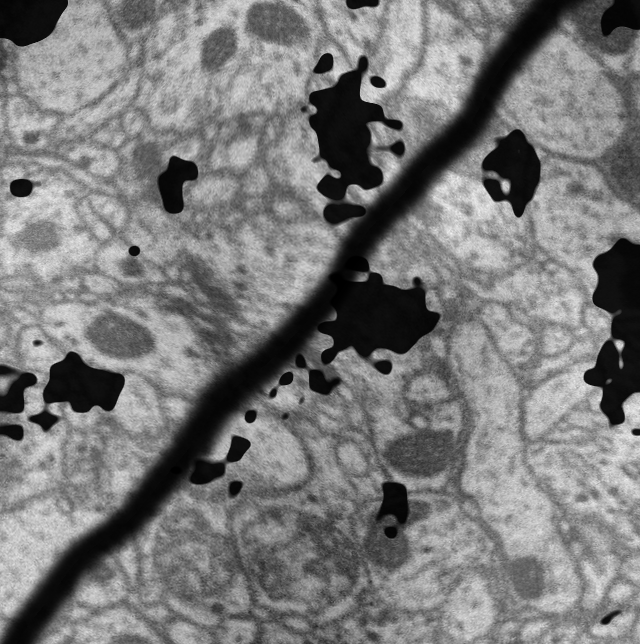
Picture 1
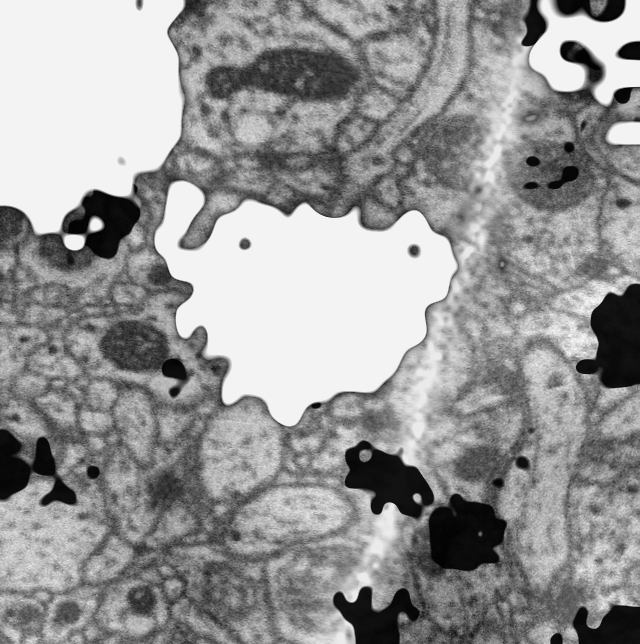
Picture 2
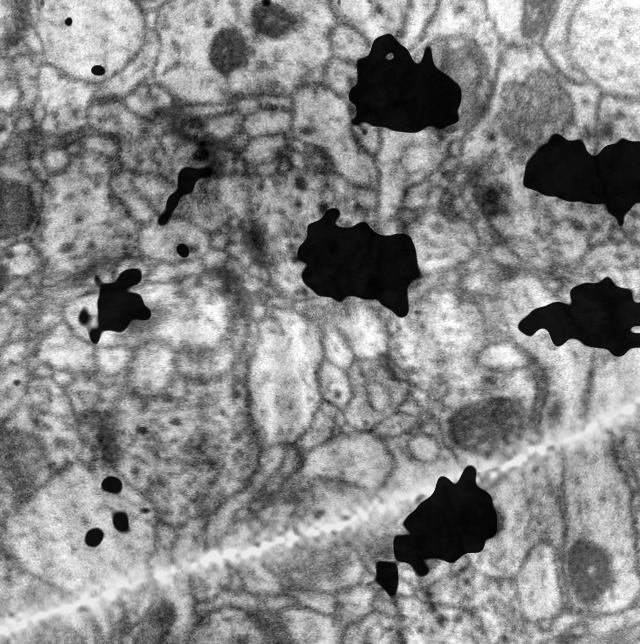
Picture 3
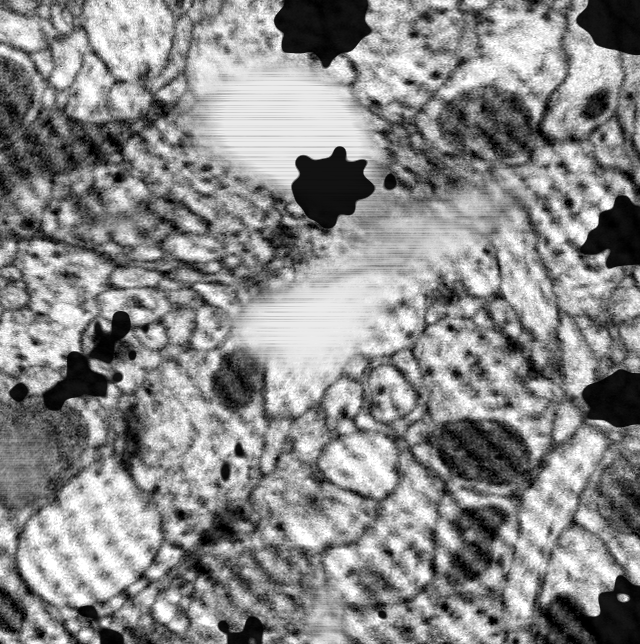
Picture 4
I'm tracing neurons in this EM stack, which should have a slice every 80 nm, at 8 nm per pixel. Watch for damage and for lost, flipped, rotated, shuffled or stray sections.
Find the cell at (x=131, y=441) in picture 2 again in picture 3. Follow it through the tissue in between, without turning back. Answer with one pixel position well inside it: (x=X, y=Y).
(x=151, y=378)

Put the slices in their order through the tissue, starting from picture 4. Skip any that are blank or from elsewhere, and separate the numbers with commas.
4, 3, 1, 2

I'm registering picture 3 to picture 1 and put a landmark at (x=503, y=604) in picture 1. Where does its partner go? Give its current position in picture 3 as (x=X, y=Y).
(x=564, y=591)

